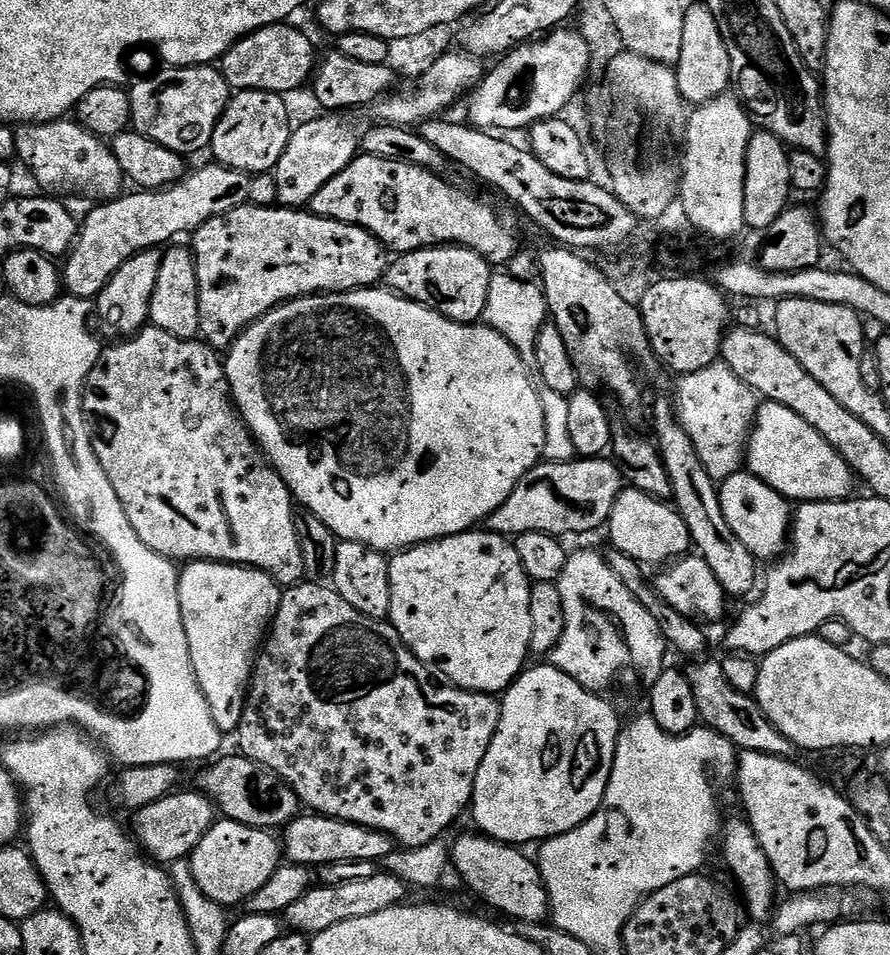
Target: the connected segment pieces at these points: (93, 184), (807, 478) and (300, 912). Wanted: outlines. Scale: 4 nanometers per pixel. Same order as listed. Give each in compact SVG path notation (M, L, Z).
M61 118L58 120L51 120L45 124L22 124L15 129L16 133L16 156L18 160L21 160L22 163L28 167L28 172L41 184L43 191L48 194L60 194L56 192L65 192L68 196L89 196L92 199L92 202L107 202L109 200L115 200L125 191L124 184L126 185L126 177L122 166L118 166L118 158L114 158L111 147L101 137L96 136L90 130L86 130L83 126L80 125L75 119L72 118Z
M764 400L757 407L756 423L748 437L746 468L789 502L846 500L853 495L854 473L847 462L810 422L773 400Z
M378 870L374 878L313 886L306 894L302 894L302 898L298 898L298 902L294 902L294 906L287 908L282 916L291 931L315 934L330 930L330 926L338 926L338 922L350 922L350 918L366 918L369 914L378 914L378 910L405 903L409 899L408 892L409 885L405 884L401 877L394 876L387 870Z

